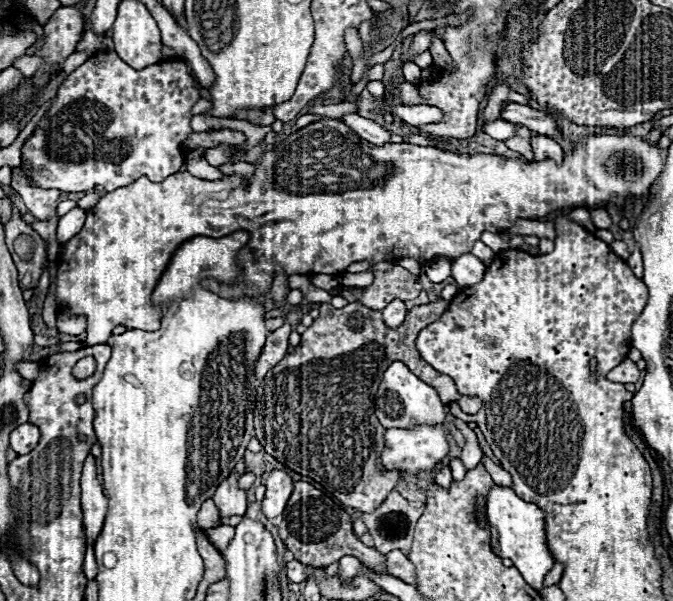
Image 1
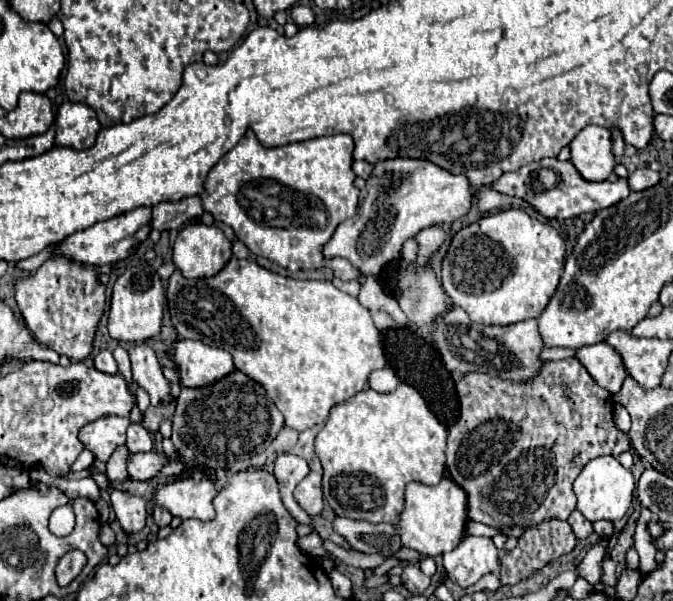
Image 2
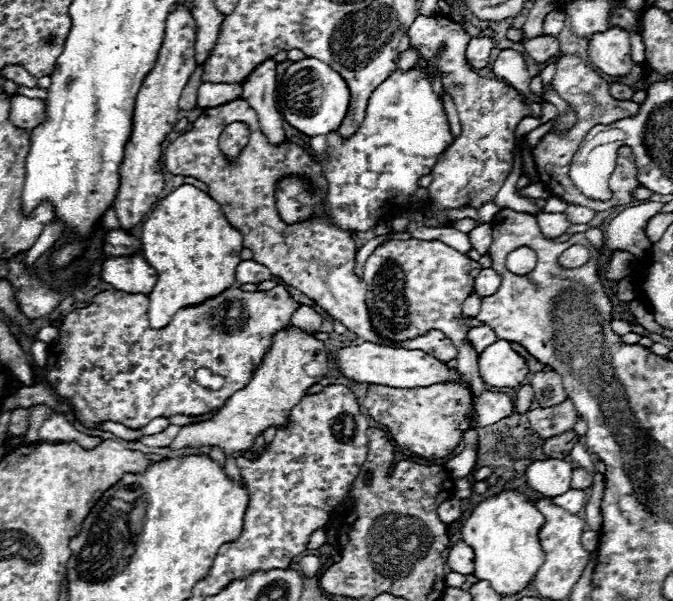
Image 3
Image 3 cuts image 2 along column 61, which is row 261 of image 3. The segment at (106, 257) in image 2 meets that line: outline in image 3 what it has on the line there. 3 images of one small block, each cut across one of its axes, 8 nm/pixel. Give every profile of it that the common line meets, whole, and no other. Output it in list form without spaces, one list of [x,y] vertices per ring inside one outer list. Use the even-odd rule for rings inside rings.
[[[244,260],[236,268],[236,280],[240,284],[260,284],[272,280],[272,272],[254,260]]]

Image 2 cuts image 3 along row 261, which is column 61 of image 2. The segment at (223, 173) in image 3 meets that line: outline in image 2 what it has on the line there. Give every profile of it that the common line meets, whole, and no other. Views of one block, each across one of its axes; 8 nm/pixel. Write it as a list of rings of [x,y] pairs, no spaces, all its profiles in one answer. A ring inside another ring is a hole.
[[[54,256],[34,274],[16,280],[14,298],[28,330],[40,344],[70,360],[84,360],[92,352],[92,340],[106,304],[106,286],[100,282],[98,270],[72,258]]]

